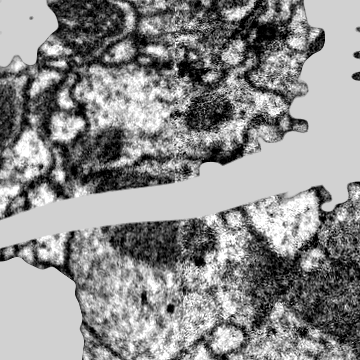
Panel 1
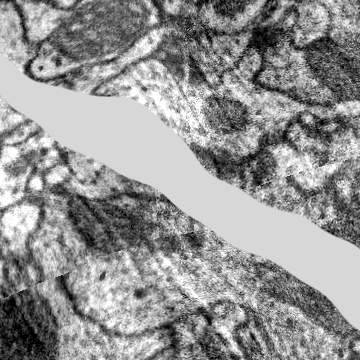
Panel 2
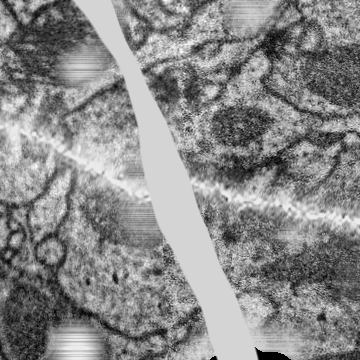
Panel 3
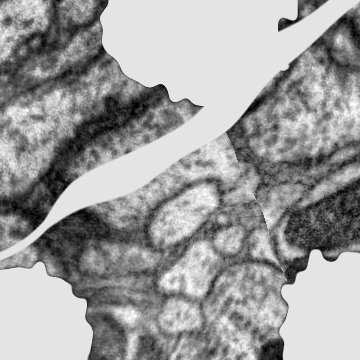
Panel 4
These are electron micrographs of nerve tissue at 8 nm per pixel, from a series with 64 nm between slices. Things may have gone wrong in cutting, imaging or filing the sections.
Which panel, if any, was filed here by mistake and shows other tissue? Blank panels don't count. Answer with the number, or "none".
4

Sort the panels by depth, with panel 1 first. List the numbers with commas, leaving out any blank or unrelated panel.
1, 2, 3

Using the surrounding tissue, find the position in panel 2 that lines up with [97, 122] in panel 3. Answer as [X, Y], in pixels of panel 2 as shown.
[136, 85]

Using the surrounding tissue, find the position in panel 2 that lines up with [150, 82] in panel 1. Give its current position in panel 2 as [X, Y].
[166, 72]

